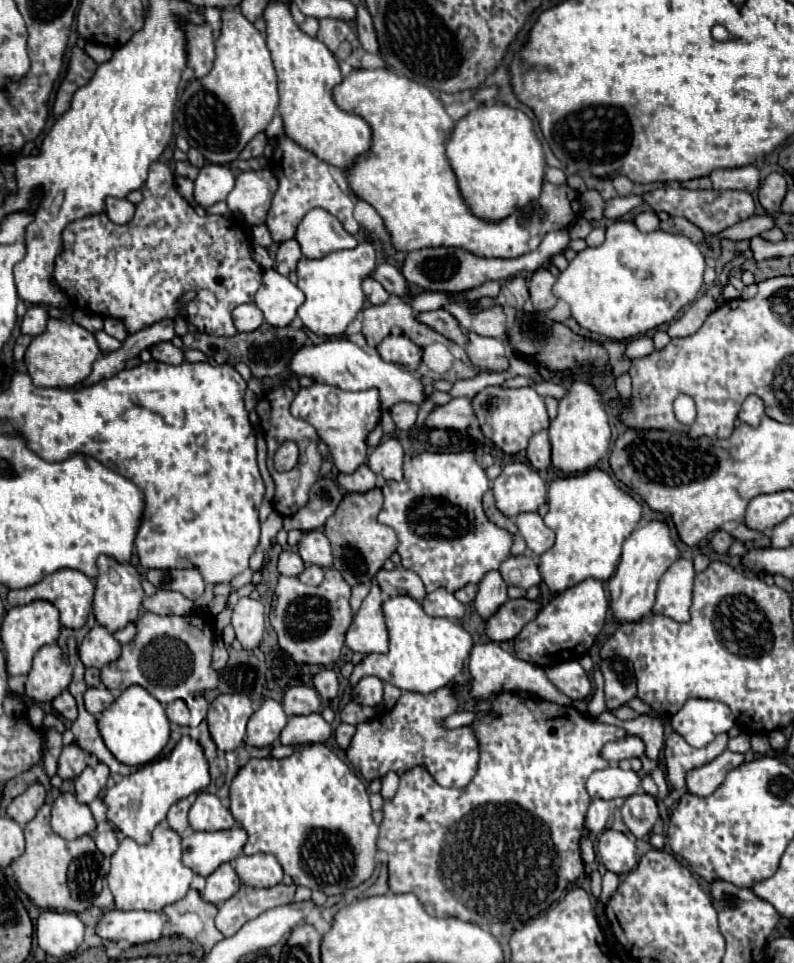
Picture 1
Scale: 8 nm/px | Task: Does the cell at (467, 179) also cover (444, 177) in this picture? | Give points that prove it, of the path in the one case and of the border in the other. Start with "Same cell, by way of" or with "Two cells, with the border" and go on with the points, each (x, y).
Two cells, with the border (450, 138), (446, 145), (446, 157), (450, 162), (452, 171), (456, 174), (458, 187), (464, 199), (468, 202), (472, 213), (481, 217)

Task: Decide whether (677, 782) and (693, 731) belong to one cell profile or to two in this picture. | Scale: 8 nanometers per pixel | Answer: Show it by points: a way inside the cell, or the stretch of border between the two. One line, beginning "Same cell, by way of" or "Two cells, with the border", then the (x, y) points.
Two cells, with the border (670, 731), (679, 733), (692, 747), (697, 748), (705, 747), (719, 734), (728, 734)

